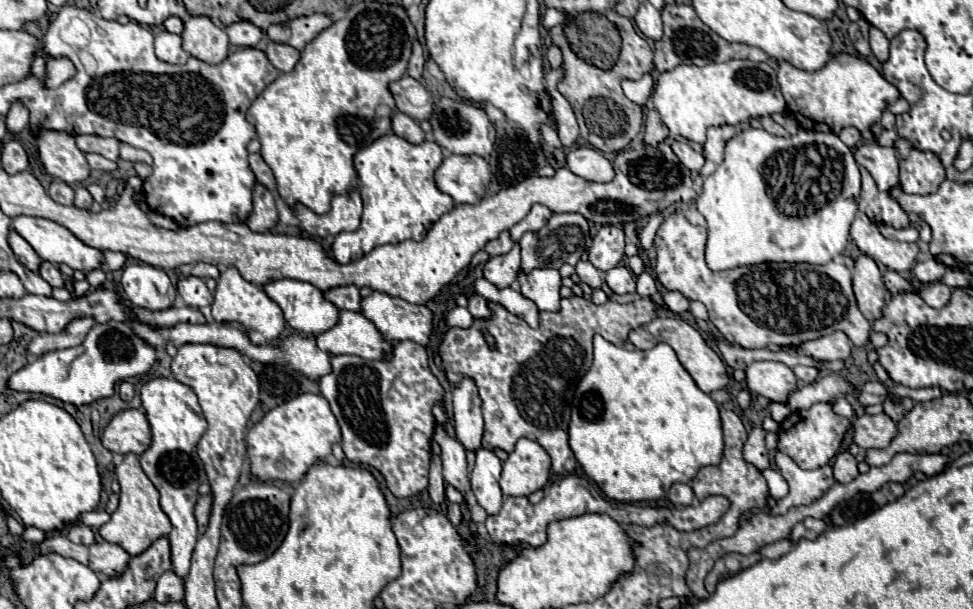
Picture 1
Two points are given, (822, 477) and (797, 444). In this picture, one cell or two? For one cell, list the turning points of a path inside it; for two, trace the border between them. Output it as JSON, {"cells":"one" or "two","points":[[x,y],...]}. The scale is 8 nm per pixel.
{"cells":"two","points":[[777,451],[784,452],[797,466],[804,469],[814,470],[831,464]]}

